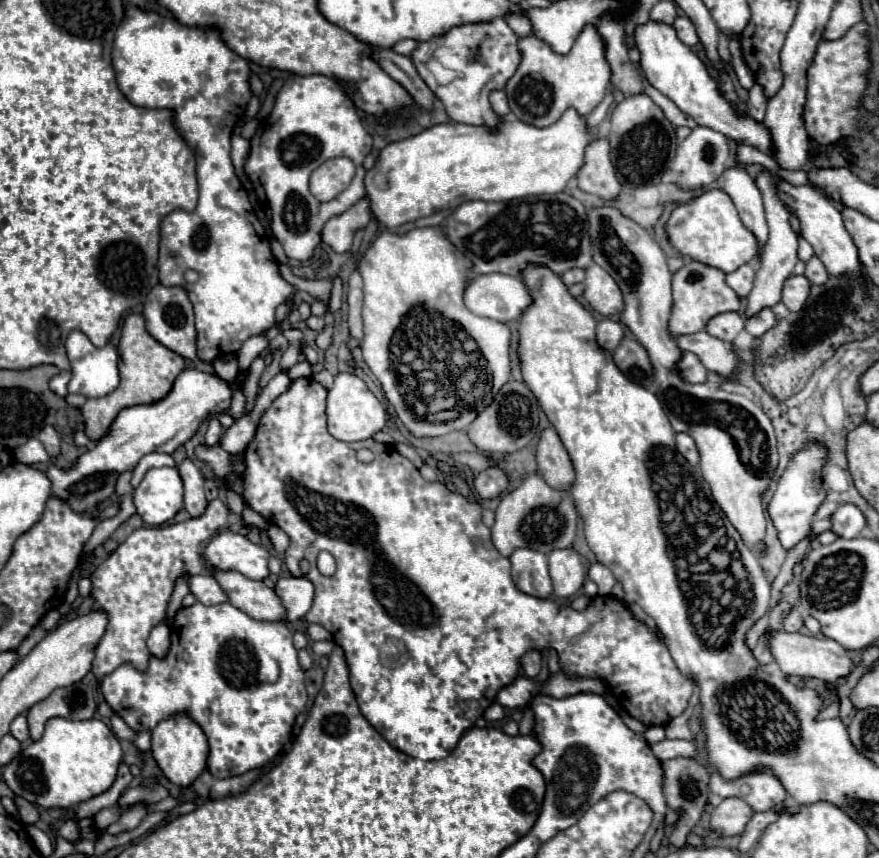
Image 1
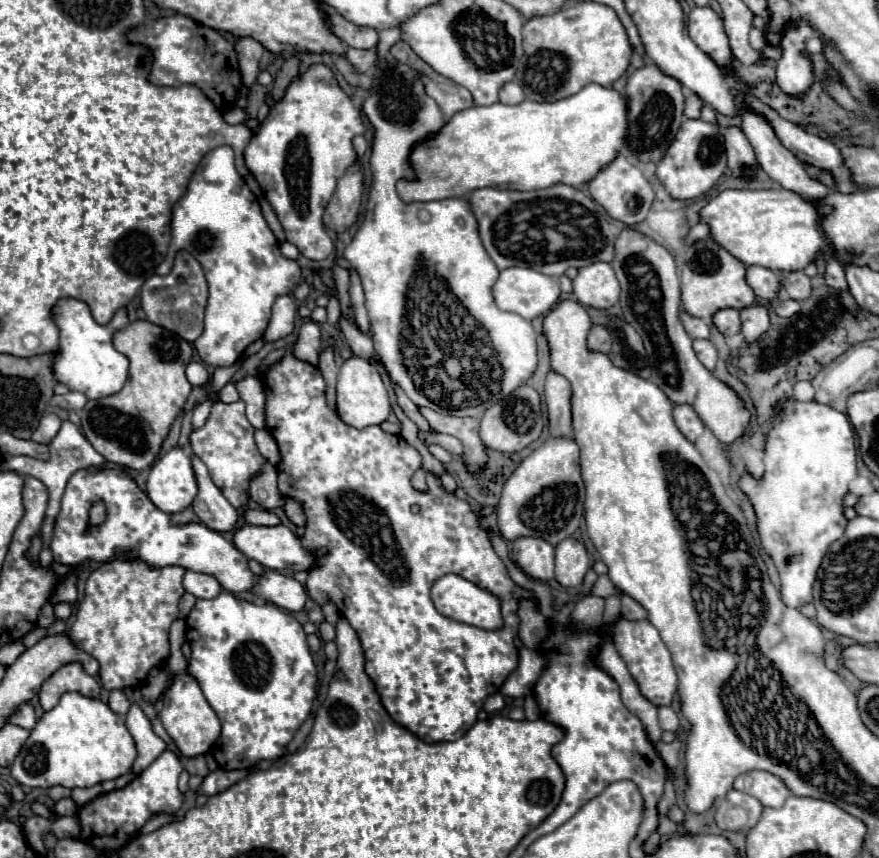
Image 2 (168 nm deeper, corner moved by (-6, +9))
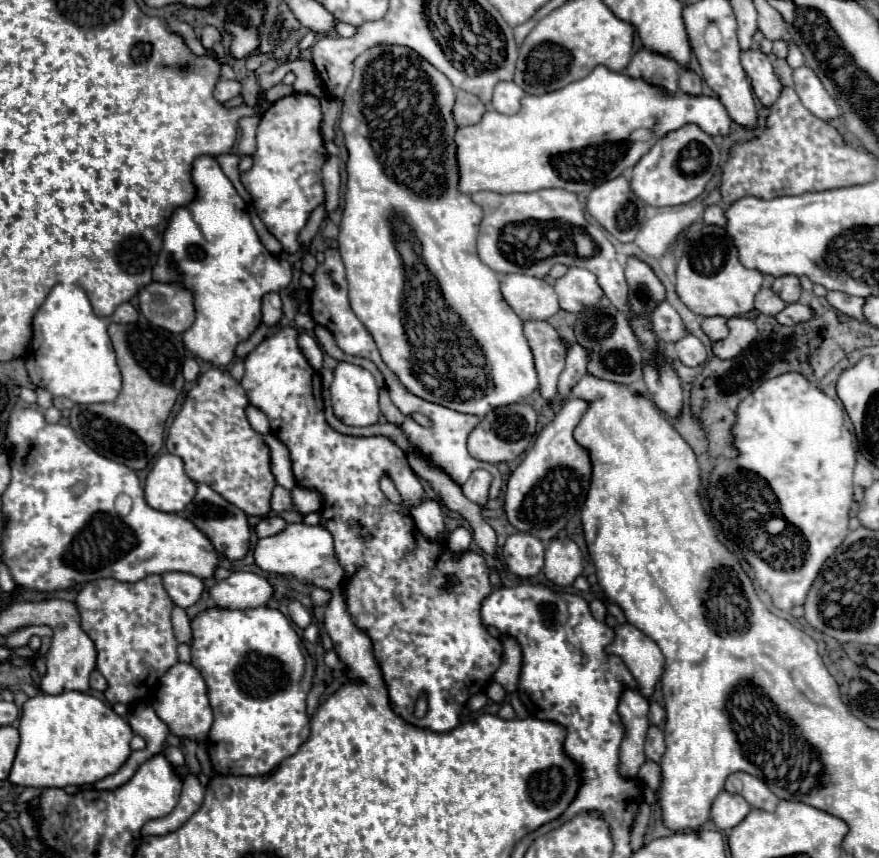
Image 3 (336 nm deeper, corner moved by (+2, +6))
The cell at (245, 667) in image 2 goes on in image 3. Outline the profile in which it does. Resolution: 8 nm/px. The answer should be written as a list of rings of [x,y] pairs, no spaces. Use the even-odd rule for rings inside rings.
[[[211,606],[191,620],[191,630],[191,664],[201,672],[207,684],[207,696],[215,716],[207,740],[207,752],[215,772],[235,776],[269,774],[283,758],[295,754],[309,736],[309,718],[305,714],[307,694],[297,686],[291,686],[291,682],[297,682],[305,672],[301,640],[295,628],[279,610],[269,606],[253,610]]]

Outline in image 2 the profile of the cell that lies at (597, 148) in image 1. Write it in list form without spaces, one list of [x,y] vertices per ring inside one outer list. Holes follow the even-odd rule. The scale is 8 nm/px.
[[[619,155],[617,161],[609,165],[609,169],[601,169],[601,173],[593,181],[589,181],[589,193],[607,211],[609,217],[625,223],[627,227],[635,227],[637,223],[647,219],[655,197],[655,191],[651,183],[645,179],[645,175],[641,173],[641,169],[633,165],[629,159],[625,159],[623,155]]]

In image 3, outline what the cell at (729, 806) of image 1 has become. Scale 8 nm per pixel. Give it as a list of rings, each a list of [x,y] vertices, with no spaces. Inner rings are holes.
[[[721,792],[711,806],[711,820],[719,830],[731,830],[749,812],[751,812],[751,806],[745,802],[743,796]]]

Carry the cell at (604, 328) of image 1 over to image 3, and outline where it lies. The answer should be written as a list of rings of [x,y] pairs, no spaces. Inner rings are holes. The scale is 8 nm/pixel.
[[[571,344],[567,350],[567,364],[563,374],[559,376],[559,398],[567,398],[571,388],[587,374],[589,364],[589,352],[587,348],[581,348],[581,344]]]

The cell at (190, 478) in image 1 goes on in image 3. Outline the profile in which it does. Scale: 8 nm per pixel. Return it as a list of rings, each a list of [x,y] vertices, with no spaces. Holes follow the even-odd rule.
[[[197,484],[197,494],[191,500],[191,504],[185,508],[185,518],[191,520],[217,548],[217,552],[225,554],[231,560],[243,558],[249,546],[249,524],[245,512],[241,512],[237,506],[221,498],[211,486],[207,484]]]

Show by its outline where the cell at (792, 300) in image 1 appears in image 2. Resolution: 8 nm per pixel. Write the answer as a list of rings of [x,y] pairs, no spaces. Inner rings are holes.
[[[793,271],[783,277],[783,287],[787,295],[795,301],[803,301],[811,295],[811,279],[803,271]]]

